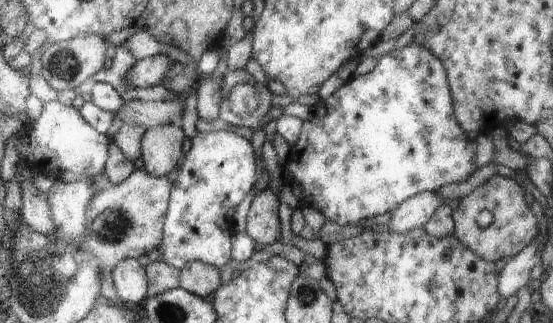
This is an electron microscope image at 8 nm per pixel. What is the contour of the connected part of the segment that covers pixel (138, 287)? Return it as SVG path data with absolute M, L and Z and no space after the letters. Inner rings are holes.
M138 259L122 260L111 273L121 303L142 305L147 299L148 282L145 267Z

